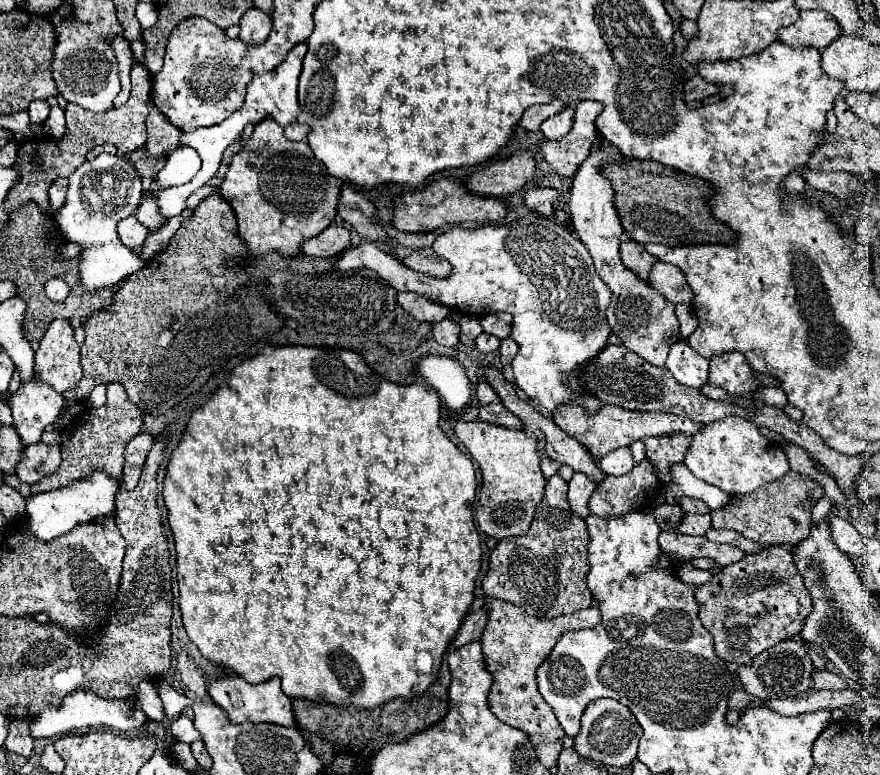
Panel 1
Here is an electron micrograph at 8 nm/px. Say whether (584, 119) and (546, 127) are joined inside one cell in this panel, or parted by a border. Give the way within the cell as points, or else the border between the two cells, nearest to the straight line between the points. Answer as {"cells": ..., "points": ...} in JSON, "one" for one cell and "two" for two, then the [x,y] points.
{"cells":"two","points":[[544,139],[560,140],[561,138],[564,138],[565,136],[567,136],[567,134],[569,134],[571,128],[573,127],[575,119],[574,107]]}

